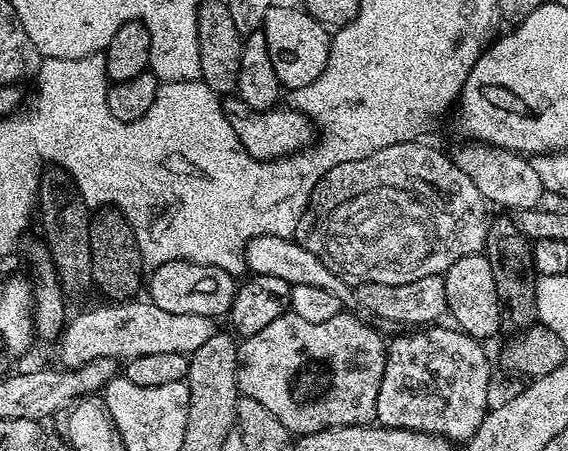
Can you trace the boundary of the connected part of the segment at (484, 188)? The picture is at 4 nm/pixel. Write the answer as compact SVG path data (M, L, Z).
M466 141L463 144L463 147L452 151L454 164L464 173L468 173L468 177L472 177L472 185L480 189L487 204L510 207L511 212L538 206L543 192L542 182L533 162L527 156L519 155L516 151L506 151L503 147L492 147L488 143Z

